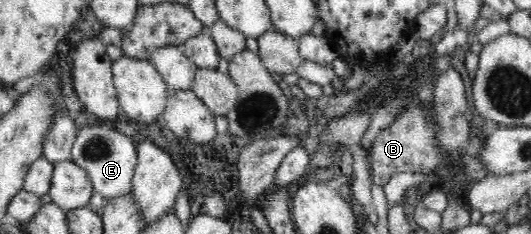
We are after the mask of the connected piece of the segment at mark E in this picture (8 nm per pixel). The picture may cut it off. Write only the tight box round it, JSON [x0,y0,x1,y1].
[70,124,137,198]

